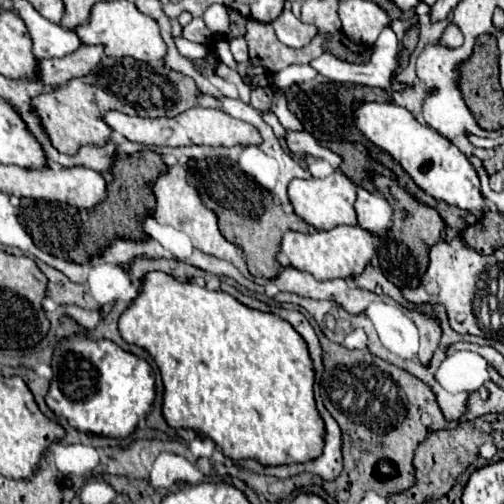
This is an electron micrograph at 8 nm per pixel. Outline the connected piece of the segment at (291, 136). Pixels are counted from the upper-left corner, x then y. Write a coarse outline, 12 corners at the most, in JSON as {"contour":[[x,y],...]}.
{"contour":[[290,131],[286,145],[294,155],[310,153],[340,169],[342,159],[310,133]]}

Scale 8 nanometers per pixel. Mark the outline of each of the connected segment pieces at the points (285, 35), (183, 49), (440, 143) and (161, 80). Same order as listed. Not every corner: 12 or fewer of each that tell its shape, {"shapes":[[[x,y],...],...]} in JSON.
{"shapes":[[[292,11],[272,21],[288,47],[304,47],[316,27],[300,23]],[[184,37],[176,47],[190,61],[202,61],[208,55],[206,45],[192,43]],[[394,103],[356,127],[436,201],[484,215],[464,153]],[[104,57],[38,95],[52,145],[106,145],[108,111],[176,117],[216,97],[164,65]]]}

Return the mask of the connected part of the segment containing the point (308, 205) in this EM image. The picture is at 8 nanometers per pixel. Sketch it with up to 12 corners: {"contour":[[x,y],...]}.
{"contour":[[342,171],[294,179],[294,213],[318,231],[358,225],[356,185]]}

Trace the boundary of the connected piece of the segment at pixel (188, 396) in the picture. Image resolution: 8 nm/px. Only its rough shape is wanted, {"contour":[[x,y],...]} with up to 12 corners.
{"contour":[[154,271],[120,317],[170,427],[232,459],[322,455],[306,341]]}

